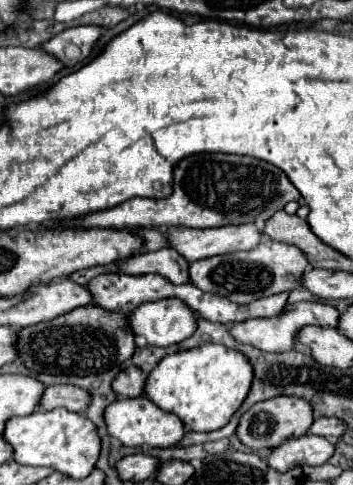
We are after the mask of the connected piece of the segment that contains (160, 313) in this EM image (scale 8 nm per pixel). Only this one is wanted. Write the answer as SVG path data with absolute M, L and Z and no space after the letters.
M159 299L157 303L145 303L129 315L133 333L137 337L145 337L149 345L159 345L159 347L177 345L177 343L189 339L197 331L197 319L199 317L193 315L193 311L189 311L185 307L185 303L181 303L181 299Z

